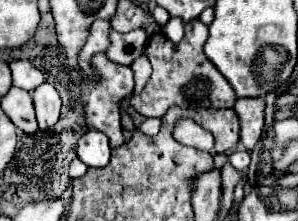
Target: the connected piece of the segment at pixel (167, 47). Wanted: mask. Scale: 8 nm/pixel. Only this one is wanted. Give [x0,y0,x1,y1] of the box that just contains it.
[123,18,237,118]

